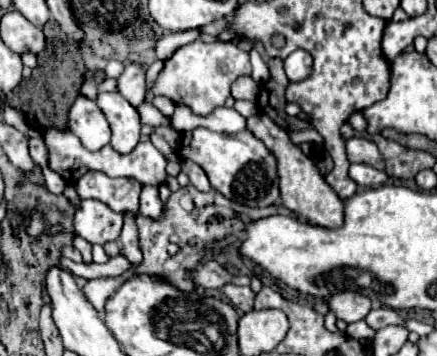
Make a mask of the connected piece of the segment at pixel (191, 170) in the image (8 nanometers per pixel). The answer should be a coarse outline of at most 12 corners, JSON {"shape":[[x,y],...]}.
{"shape":[[181,160],[181,170],[189,176],[191,184],[209,192],[209,180],[201,166]]}

